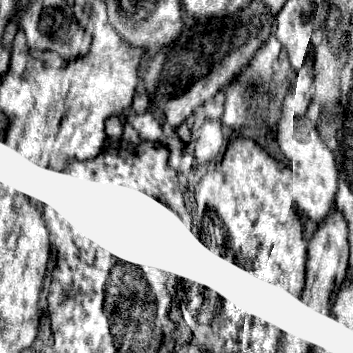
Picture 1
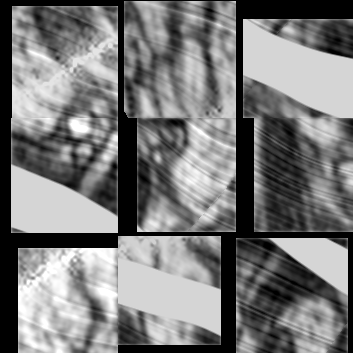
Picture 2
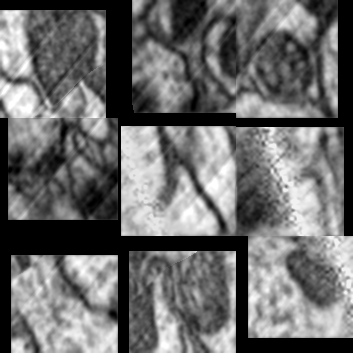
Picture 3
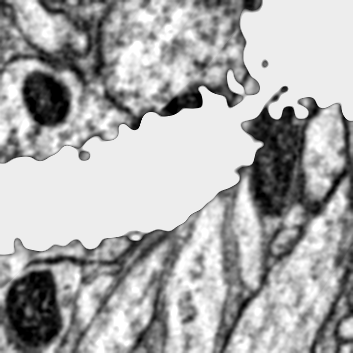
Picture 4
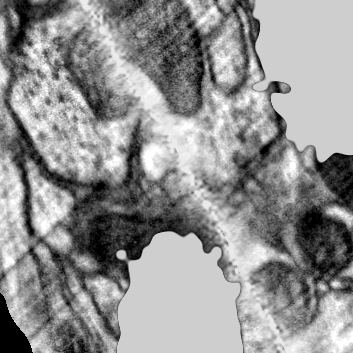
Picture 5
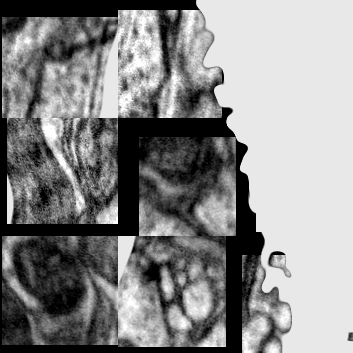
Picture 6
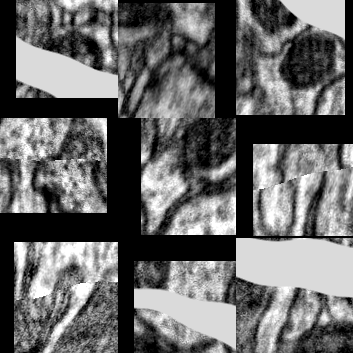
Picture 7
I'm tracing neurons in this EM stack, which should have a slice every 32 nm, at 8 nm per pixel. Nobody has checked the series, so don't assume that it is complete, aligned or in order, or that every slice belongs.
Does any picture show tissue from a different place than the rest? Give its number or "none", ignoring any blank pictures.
4

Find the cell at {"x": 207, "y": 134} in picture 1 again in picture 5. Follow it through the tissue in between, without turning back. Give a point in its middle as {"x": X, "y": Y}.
{"x": 155, "y": 160}

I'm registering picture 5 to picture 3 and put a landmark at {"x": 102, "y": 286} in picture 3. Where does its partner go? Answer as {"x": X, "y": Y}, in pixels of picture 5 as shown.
{"x": 255, "y": 122}

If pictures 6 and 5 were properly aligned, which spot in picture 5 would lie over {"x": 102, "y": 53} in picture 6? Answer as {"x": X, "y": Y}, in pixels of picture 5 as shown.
{"x": 235, "y": 169}

